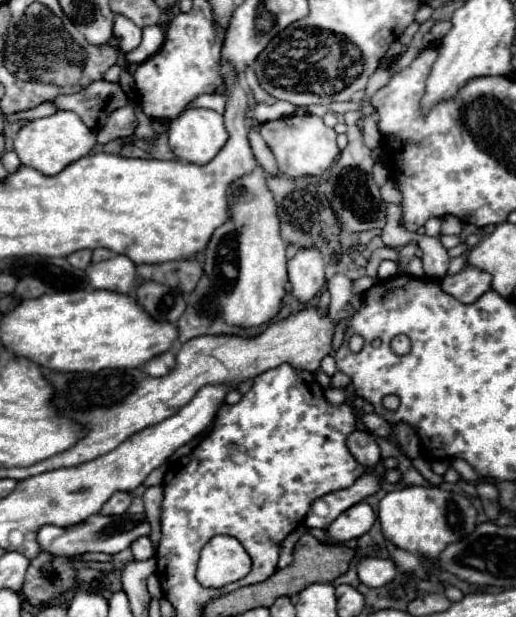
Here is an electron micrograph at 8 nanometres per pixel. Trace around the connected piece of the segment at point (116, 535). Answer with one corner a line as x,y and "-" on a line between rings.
91,515
87,517
87,521
81,521
77,525
71,527
55,527
55,525
45,525
39,529
37,533
37,541
39,545
53,553
53,555
83,555
83,553
95,553
95,551
103,551
103,553
119,553
123,549
127,549
135,539
139,537
147,537
151,531
145,515

